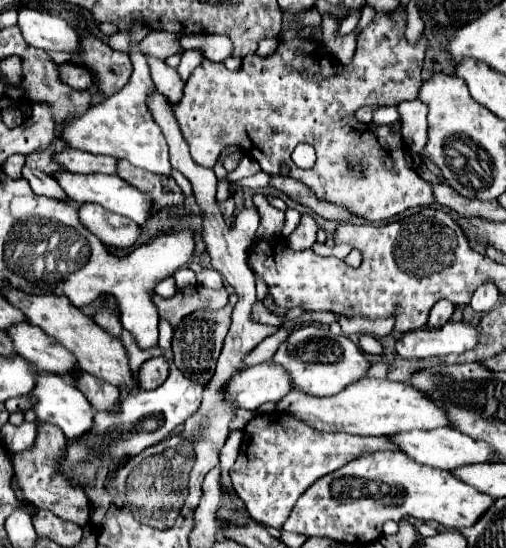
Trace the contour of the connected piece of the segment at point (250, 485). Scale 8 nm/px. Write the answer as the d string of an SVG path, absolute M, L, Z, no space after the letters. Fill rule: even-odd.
M275 411L253 417L245 427L239 457L231 467L231 483L249 515L267 527L281 529L299 495L317 479L341 469L349 461L377 451L399 451L387 437L361 437L349 433L317 431L289 413Z

